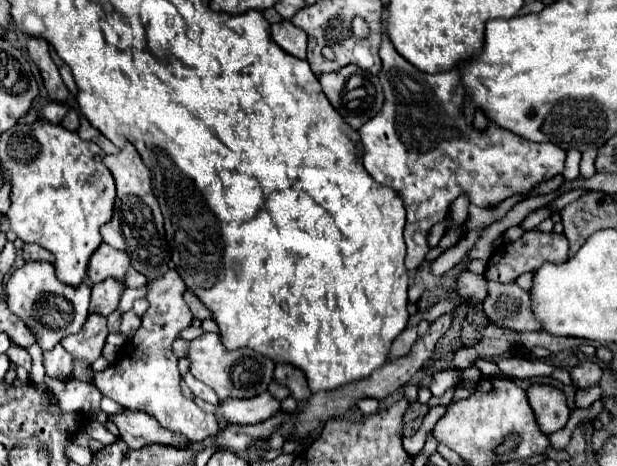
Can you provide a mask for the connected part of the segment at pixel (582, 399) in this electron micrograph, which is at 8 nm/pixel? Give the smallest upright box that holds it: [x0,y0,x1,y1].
[575,386,601,408]

